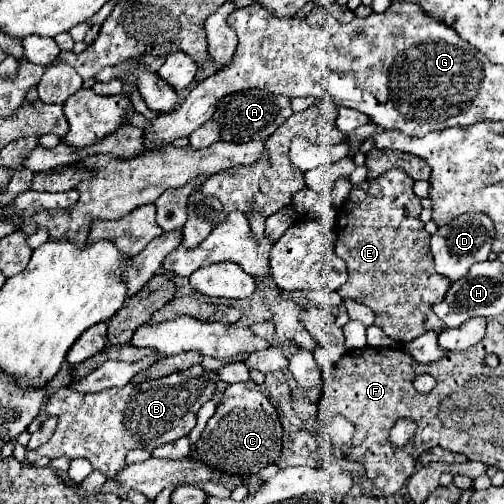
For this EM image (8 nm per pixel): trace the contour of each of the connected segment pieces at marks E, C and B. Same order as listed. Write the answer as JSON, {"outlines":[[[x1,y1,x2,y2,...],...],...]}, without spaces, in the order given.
{"outlines":[[[400,168,388,170,384,176,376,180,364,180,360,186,356,186,348,200,340,208,338,218,338,242,336,242,336,254,346,260,348,264,348,280,344,286,340,286,342,298,356,298,362,304,370,306,376,316,376,326,384,330,386,336,398,342,410,342,416,336,430,332,430,330,444,330,446,326,440,324,440,320,432,312,432,304,438,304,444,300,450,280,444,280,432,264,432,254,428,248,430,234,424,230,424,224,420,222,420,200,412,194,412,180,400,172]],[[252,380,230,384,224,390,222,402,216,406,214,416,208,420,204,432,196,442,198,460,204,460,206,464,212,464,222,472,232,472,236,476,258,474,258,470,268,466,268,462,274,464,278,460,280,450,282,450,282,424,278,420,276,408]],[[196,364,158,380,126,384,124,388,108,388,94,394,84,394,70,386,58,388,44,406,46,416,58,418,56,430,44,446,28,450,24,462,34,464,42,456,58,458,60,454,68,458,86,458,94,470,112,480,126,466,124,458,130,450,146,448,152,452,162,444,186,436,196,426,196,414,202,404,212,400,218,380,218,372,206,372]]]}

